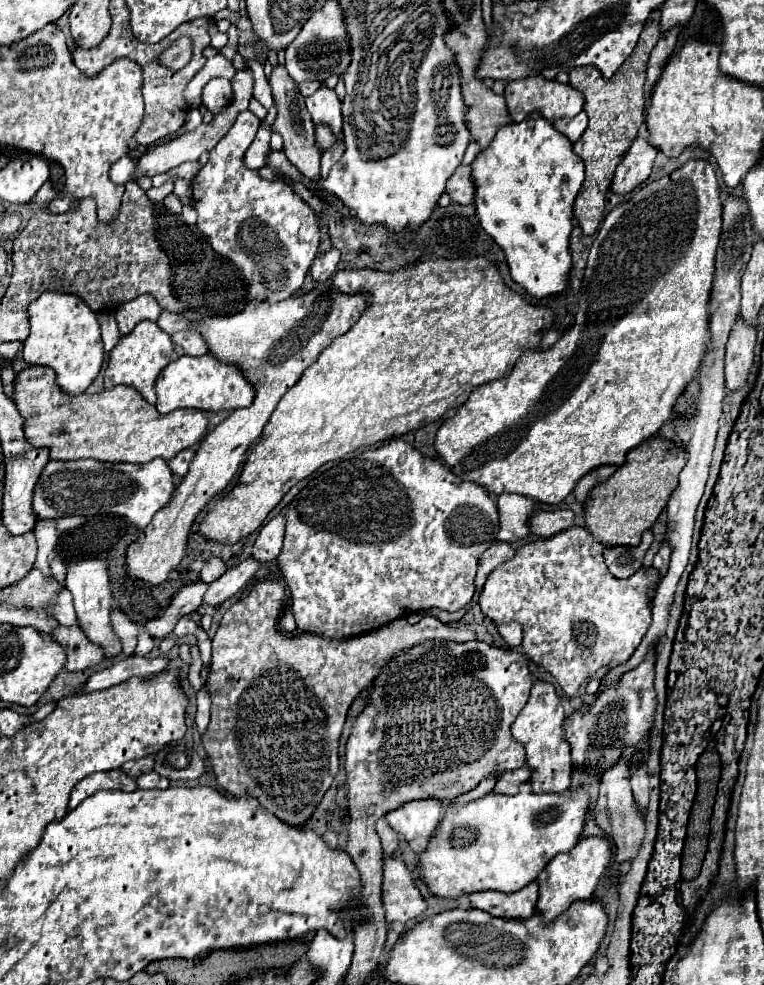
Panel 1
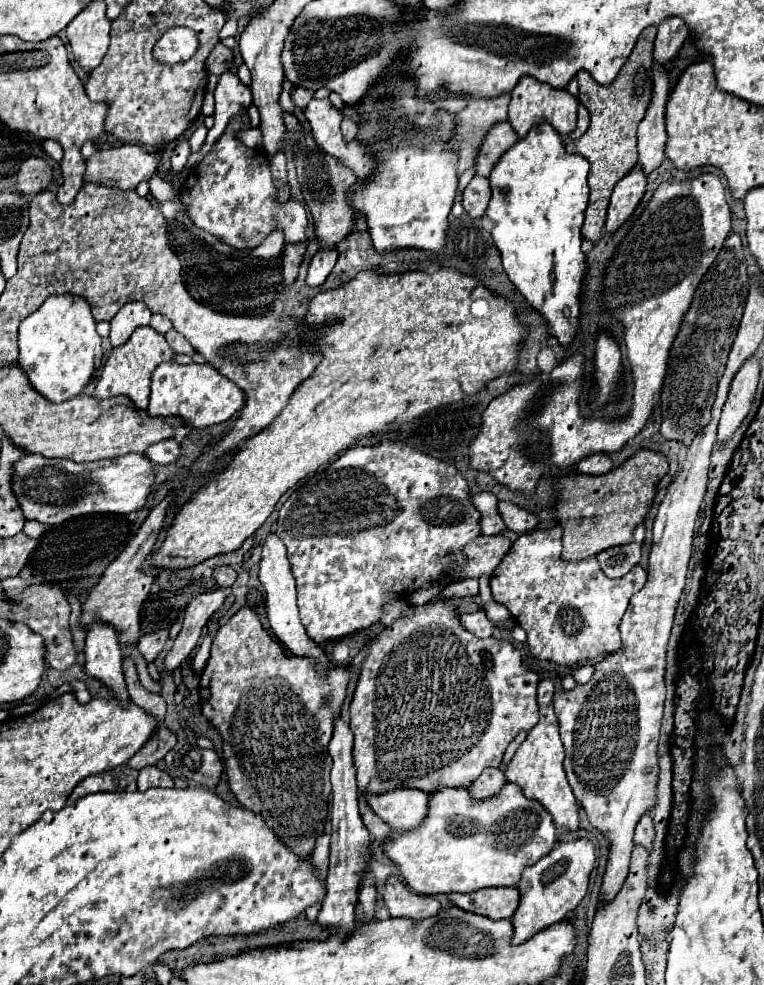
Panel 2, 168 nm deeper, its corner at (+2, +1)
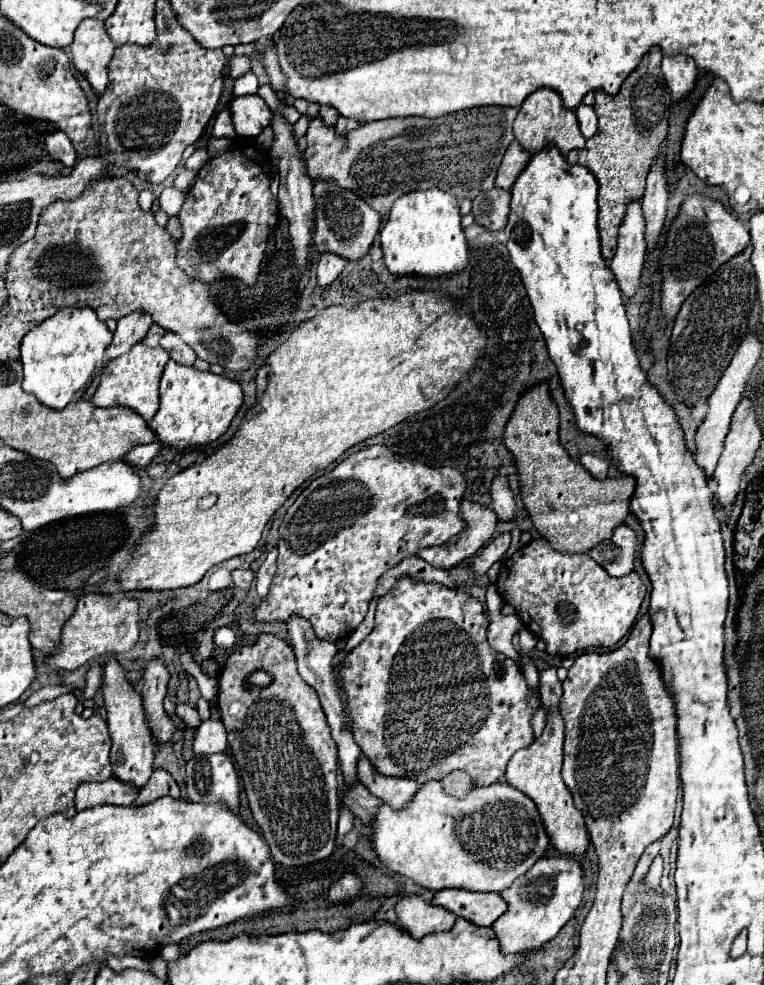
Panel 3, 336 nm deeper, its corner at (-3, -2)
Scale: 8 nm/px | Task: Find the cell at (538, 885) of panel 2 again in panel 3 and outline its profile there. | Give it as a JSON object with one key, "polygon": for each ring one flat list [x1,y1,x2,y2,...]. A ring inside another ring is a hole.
{"polygon":[[565,856,541,858,523,876,519,876,511,888,501,896,507,900,509,910,499,918,493,928,501,944,503,954,517,954,537,950,557,936,557,932,575,916,585,890,585,874,581,862]]}

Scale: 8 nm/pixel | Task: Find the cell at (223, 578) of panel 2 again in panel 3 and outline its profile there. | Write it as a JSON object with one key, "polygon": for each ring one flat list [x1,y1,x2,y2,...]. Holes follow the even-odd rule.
{"polygon":[[233,570,233,584,235,588,241,588,241,590,249,590,251,584,253,584,253,572,251,570]]}

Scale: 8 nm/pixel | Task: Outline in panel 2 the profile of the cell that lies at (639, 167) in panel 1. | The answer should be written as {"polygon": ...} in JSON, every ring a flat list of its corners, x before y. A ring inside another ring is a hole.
{"polygon":[[634,167,624,179,616,183,606,219,608,233,616,233,622,227,622,223,632,217,640,199,644,197,644,191,646,191,646,175,642,173,640,167]]}

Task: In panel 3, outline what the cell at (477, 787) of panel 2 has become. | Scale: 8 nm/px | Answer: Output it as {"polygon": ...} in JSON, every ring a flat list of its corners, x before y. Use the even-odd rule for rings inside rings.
{"polygon":[[451,772,443,780,443,788,447,790,447,794,451,794,455,798,465,798,475,788,475,784,467,772]]}

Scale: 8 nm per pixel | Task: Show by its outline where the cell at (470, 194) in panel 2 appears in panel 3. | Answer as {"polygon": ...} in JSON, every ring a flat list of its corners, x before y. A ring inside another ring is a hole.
{"polygon":[[491,188,481,192,473,200,473,216,475,222,489,228,489,230,501,230,507,222,507,210,509,210,511,194,503,188]]}

